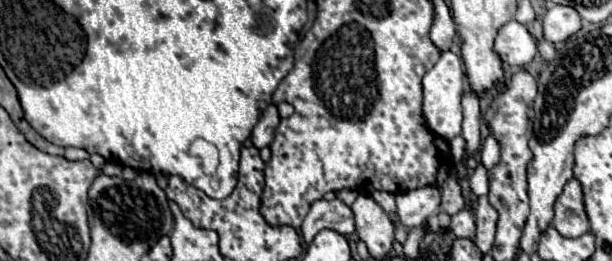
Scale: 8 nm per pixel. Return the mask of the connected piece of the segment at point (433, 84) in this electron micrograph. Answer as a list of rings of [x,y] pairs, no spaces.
[[[445,51],[441,55],[441,59],[435,63],[435,67],[431,71],[427,71],[423,77],[423,115],[427,119],[429,129],[447,141],[461,135],[461,121],[463,121],[461,95],[463,95],[463,63],[461,63],[461,57],[451,53],[451,51]]]

